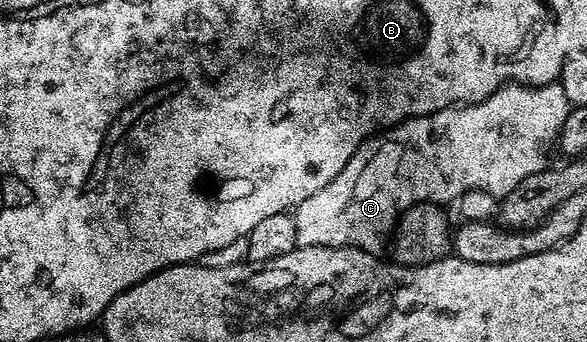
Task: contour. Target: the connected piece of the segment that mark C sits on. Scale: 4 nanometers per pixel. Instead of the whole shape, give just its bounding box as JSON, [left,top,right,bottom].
[294,82,570,254]

